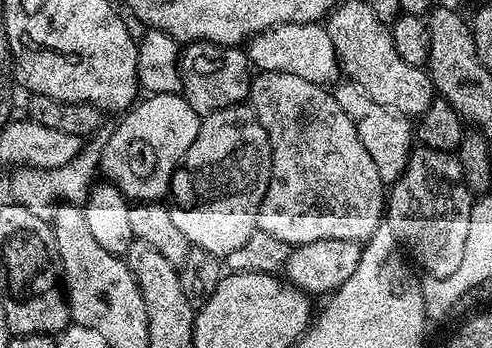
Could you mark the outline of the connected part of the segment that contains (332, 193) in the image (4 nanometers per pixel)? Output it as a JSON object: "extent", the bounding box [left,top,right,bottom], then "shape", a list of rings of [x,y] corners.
{"extent":[248,72,387,246],"shape":[[[258,72],[250,81],[248,103],[257,114],[259,122],[264,126],[270,139],[270,184],[260,202],[257,231],[272,234],[272,238],[280,238],[280,242],[288,242],[291,246],[321,240],[357,240],[359,242],[369,240],[370,235],[378,229],[378,225],[383,223],[387,193],[384,191],[380,174],[376,170],[376,162],[372,162],[372,154],[364,150],[364,142],[360,142],[360,134],[356,134],[356,126],[352,126],[352,118],[348,118],[348,114],[340,110],[333,91],[327,90],[323,85],[308,82],[304,78],[296,78],[296,74]]]}

